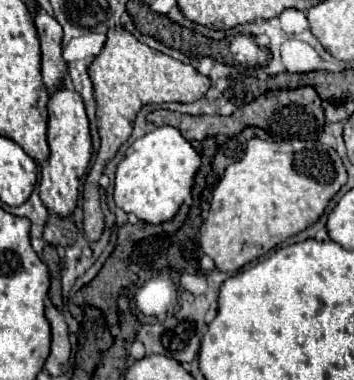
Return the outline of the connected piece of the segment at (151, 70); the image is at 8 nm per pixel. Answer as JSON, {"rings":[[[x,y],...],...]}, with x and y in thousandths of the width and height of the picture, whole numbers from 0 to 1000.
{"rings":[[[322,68],[305,79],[305,105],[288,137],[254,168],[249,195],[271,242],[271,279],[277,279],[271,311],[277,311],[277,347],[288,379],[271,426],[254,442],[237,479],[232,547],[237,547],[237,621],[243,632],[271,637],[294,605],[294,558],[282,547],[277,474],[294,453],[294,437],[322,416],[333,389],[373,353],[379,311],[395,295],[395,284],[407,274],[452,274],[452,268],[554,268],[588,242],[593,205],[571,200],[537,168],[520,168],[486,147],[429,132],[345,68]]]}

